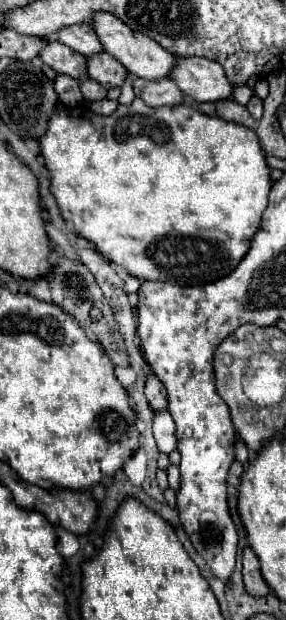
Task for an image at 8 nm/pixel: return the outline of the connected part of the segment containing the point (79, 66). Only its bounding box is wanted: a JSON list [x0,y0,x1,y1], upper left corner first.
[41,42,87,80]

